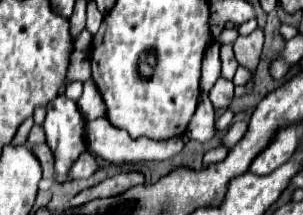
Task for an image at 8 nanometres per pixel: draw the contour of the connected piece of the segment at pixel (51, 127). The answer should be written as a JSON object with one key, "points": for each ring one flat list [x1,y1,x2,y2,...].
{"points":[[58,95,46,105,46,143,56,157,56,181,68,181,68,167,86,149,84,117,76,103,66,95]]}

